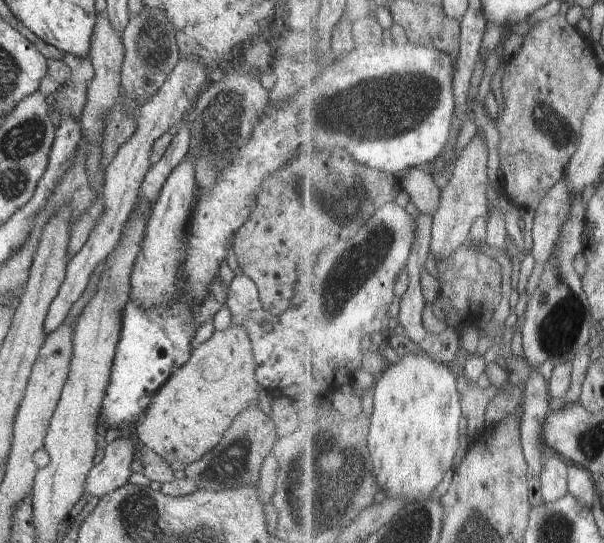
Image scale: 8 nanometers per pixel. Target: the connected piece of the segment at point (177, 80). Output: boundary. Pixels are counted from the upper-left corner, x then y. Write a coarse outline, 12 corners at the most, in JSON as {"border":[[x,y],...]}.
{"border":[[180,58],[105,168],[104,214],[66,266],[44,322],[57,330],[109,256],[151,146],[193,108],[210,70]]}

